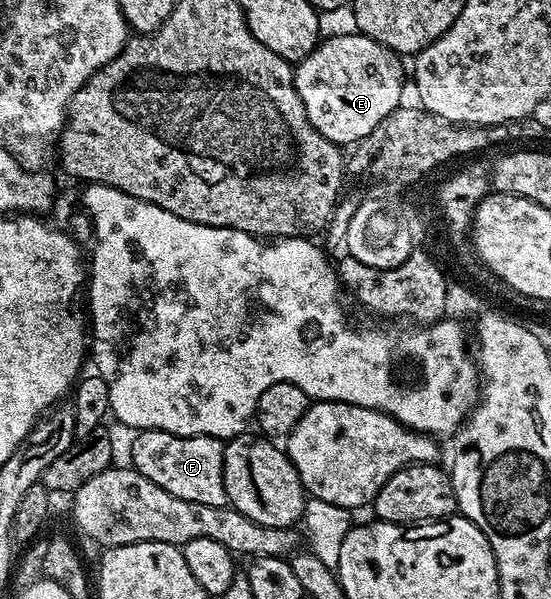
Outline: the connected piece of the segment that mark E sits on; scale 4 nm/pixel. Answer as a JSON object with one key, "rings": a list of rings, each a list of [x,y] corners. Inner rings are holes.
{"rings":[[[358,32],[351,34],[335,34],[332,38],[324,37],[319,45],[309,52],[294,67],[295,87],[301,96],[301,104],[305,104],[305,112],[309,116],[309,124],[325,136],[325,140],[334,142],[340,148],[358,144],[362,138],[369,136],[389,112],[399,109],[403,98],[403,66],[400,55],[385,48],[377,40]]]}

